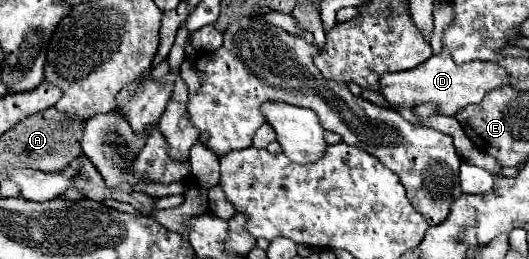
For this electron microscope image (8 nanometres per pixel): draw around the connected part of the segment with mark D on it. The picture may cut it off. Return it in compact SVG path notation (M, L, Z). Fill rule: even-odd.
M443 50L441 54L431 56L425 64L403 72L387 72L379 78L379 92L393 108L409 108L415 110L425 102L435 102L437 114L455 116L463 106L479 104L485 94L501 84L509 84L509 74L501 70L501 66L491 66L489 62L469 62L457 66L451 60L451 54Z

